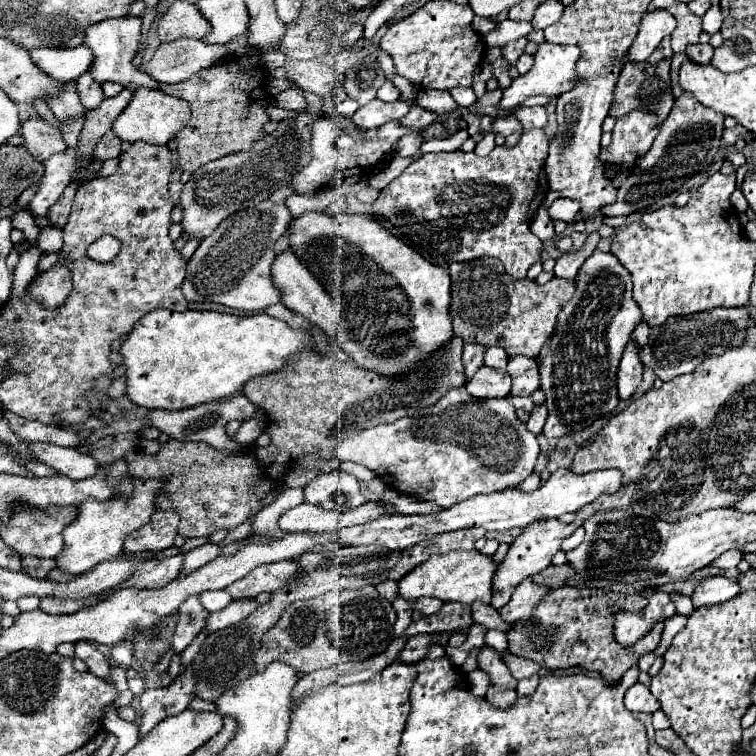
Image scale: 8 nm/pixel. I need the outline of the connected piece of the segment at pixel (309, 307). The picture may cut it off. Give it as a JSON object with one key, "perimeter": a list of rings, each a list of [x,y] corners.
{"perimeter":[[[287,248],[285,252],[277,254],[271,266],[271,276],[273,276],[273,284],[275,288],[281,292],[281,302],[291,308],[293,312],[305,316],[311,324],[317,324],[321,330],[325,330],[329,336],[337,334],[337,306],[333,304],[331,296],[325,294],[323,286],[315,280],[315,276],[307,270],[305,264],[301,264],[301,260],[295,256],[295,252],[291,248]]]}

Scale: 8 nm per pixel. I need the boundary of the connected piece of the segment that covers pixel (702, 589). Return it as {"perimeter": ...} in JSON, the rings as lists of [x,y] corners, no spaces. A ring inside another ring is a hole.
{"perimeter":[[[707,576],[695,582],[693,586],[693,606],[701,608],[701,606],[717,606],[723,604],[727,600],[731,600],[733,596],[737,596],[739,592],[739,584],[735,580],[729,580],[725,576]]]}

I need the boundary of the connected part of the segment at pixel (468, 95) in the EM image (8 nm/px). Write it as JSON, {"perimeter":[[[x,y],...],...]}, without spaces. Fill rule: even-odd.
{"perimeter":[[[451,88],[449,90],[449,94],[453,96],[453,100],[459,104],[459,106],[473,106],[475,102],[477,102],[477,96],[475,96],[475,92],[473,92],[473,88]]]}

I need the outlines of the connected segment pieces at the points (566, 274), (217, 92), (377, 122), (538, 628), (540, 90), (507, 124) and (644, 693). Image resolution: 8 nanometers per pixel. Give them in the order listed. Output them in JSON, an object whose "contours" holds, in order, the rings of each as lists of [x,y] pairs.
{"contours":[[[[593,232],[593,234],[589,234],[589,238],[587,238],[581,250],[573,254],[566,253],[558,258],[554,266],[555,276],[574,280],[582,264],[595,250],[599,240],[601,240],[599,232]]],[[[223,60],[223,64],[209,66],[193,74],[185,82],[161,86],[161,92],[187,100],[193,110],[187,126],[177,134],[177,152],[183,170],[195,172],[209,160],[241,152],[249,148],[255,140],[263,138],[263,124],[267,122],[265,106],[271,102],[271,98],[267,94],[263,78],[241,76],[241,70],[251,76],[257,74],[261,68],[241,68],[241,64],[235,64],[235,60]]],[[[379,98],[371,100],[369,104],[361,106],[351,120],[355,122],[357,128],[379,128],[381,124],[389,122],[389,120],[401,120],[407,112],[411,110],[411,106],[403,100],[395,100],[395,102],[383,102]]],[[[563,586],[551,590],[551,594],[537,606],[533,620],[525,620],[525,624],[513,624],[513,632],[507,632],[509,652],[529,658],[549,670],[579,666],[589,672],[601,672],[603,678],[609,682],[619,680],[623,672],[627,672],[633,664],[637,664],[639,656],[655,650],[655,646],[661,640],[663,624],[657,624],[633,648],[621,648],[613,640],[611,632],[613,618],[609,616],[609,612],[613,612],[613,608],[641,610],[645,606],[645,600],[647,598],[639,594],[623,594],[611,588],[603,590],[603,588]]],[[[549,42],[539,44],[533,68],[527,74],[517,76],[511,82],[511,86],[503,90],[503,98],[497,104],[497,108],[503,110],[503,112],[511,112],[531,96],[551,96],[551,98],[555,98],[555,96],[571,90],[575,80],[577,80],[577,76],[575,76],[577,58],[579,58],[579,48],[577,46],[559,46],[559,44],[549,44]]],[[[501,116],[501,118],[493,118],[493,132],[509,136],[513,132],[521,134],[523,128],[521,128],[521,124],[517,124],[517,120],[513,120],[513,116]]],[[[635,682],[627,692],[625,692],[625,708],[631,712],[655,712],[659,710],[657,700],[651,696],[649,688],[641,682]]]]}

